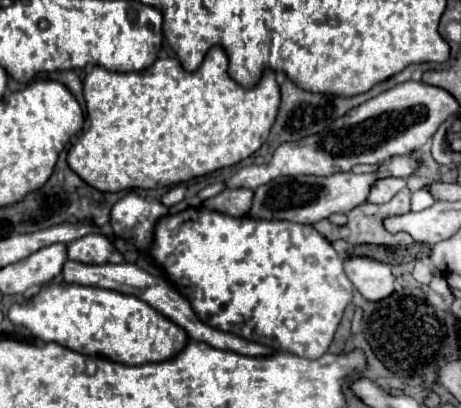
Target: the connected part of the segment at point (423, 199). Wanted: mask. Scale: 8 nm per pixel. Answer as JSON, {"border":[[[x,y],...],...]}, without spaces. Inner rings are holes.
{"border":[[[424,187],[420,191],[416,191],[412,195],[412,211],[422,211],[422,209],[428,209],[432,207],[432,203],[436,203],[436,199],[432,197],[432,193]]]}

